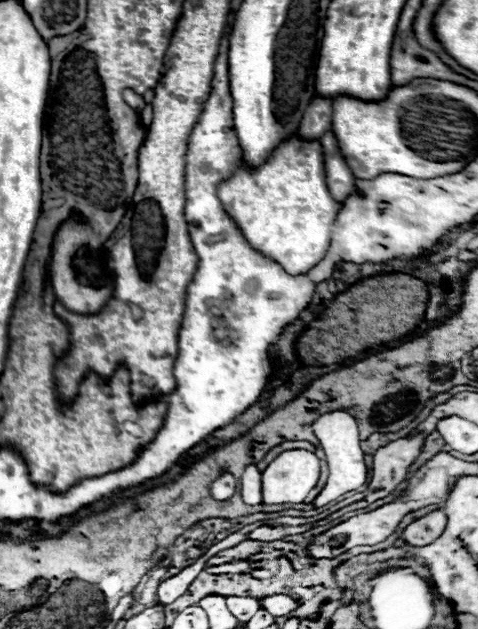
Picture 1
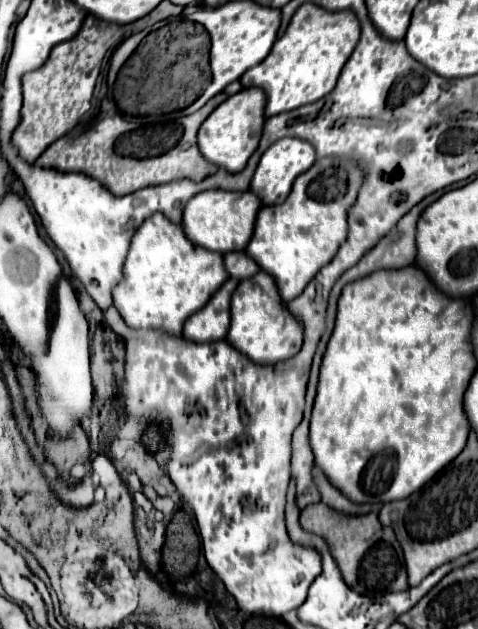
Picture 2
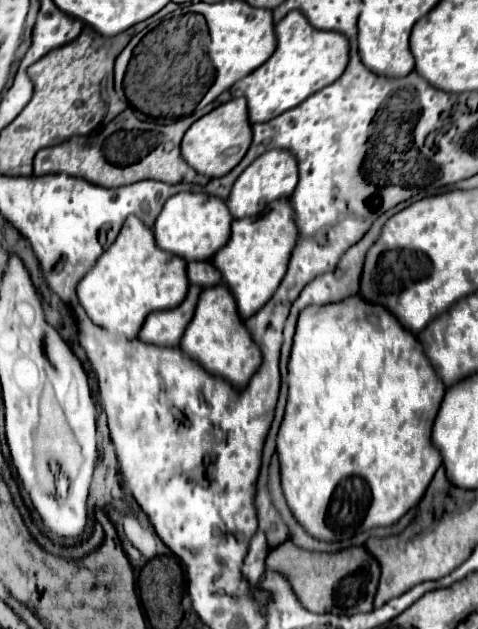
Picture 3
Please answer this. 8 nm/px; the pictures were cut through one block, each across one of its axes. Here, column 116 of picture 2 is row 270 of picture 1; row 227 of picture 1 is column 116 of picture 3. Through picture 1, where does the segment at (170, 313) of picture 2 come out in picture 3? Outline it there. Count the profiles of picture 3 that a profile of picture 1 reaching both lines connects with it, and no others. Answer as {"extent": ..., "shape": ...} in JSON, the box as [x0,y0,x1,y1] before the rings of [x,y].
{"extent":[76,216,186,340],"shape":[[[128,216],[114,244],[78,282],[76,296],[96,326],[132,340],[138,336],[138,330],[150,312],[178,306],[184,300],[186,290],[186,262],[160,250],[152,230],[136,216]]]}

